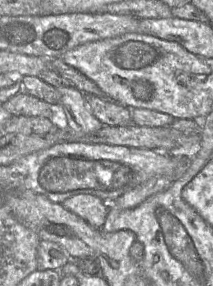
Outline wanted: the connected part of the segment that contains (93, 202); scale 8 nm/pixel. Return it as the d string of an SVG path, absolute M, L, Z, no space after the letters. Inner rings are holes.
M77 194L64 200L61 205L81 217L93 228L102 229L105 223L108 206L97 196Z

